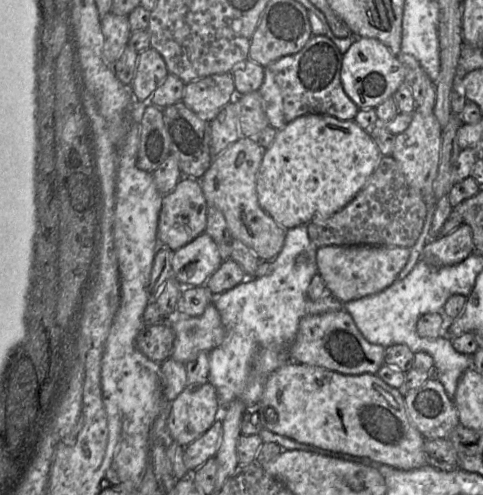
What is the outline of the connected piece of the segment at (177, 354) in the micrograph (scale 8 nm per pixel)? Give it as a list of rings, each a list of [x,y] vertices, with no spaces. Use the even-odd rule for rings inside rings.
[[[212,303],[197,317],[174,317],[170,319],[175,340],[170,357],[187,364],[200,352],[209,353],[224,338],[221,317]]]

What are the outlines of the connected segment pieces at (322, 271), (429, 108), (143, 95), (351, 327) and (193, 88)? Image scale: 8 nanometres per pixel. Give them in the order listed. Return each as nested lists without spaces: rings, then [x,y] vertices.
[[[323,246],[316,250],[317,273],[342,303],[370,296],[392,285],[406,265],[410,248],[398,246]]]
[[[399,53],[397,56],[405,66],[404,84],[406,84],[413,95],[415,100],[415,111],[421,114],[433,114],[435,100],[436,100],[436,86],[435,83],[429,78],[427,73],[420,66],[419,62],[411,55]]]
[[[152,47],[139,53],[136,72],[130,85],[134,99],[149,102],[156,88],[169,74],[163,57]]]
[[[342,309],[303,317],[288,349],[288,356],[290,362],[321,367],[344,375],[377,374],[384,365],[385,348],[368,342],[351,315]]]
[[[228,72],[185,84],[182,101],[200,118],[211,122],[235,97],[233,76]]]

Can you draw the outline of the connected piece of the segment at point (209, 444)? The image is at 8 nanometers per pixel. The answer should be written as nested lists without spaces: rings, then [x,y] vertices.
[[[217,419],[204,434],[184,448],[183,461],[189,473],[216,455],[221,437],[222,421]]]

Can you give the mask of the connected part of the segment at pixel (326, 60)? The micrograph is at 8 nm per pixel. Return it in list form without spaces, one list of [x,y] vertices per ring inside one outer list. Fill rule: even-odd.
[[[313,35],[295,54],[284,56],[264,67],[264,79],[258,90],[264,101],[269,125],[279,130],[299,116],[326,114],[340,120],[354,120],[359,107],[344,92],[341,83],[342,53],[326,35]]]

